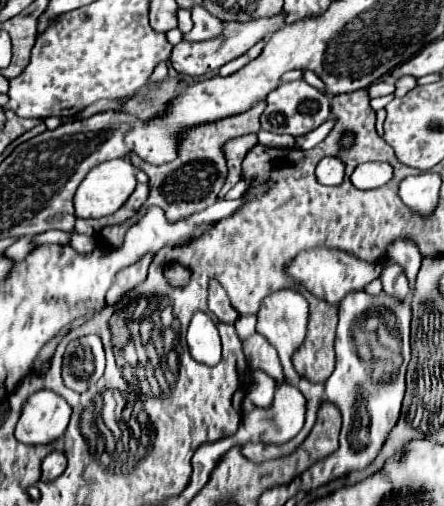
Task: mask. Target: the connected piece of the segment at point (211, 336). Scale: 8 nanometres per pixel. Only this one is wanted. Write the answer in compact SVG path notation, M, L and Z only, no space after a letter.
M205 312L193 314L187 330L187 346L197 362L207 366L214 366L219 362L222 352L219 332L215 322Z

